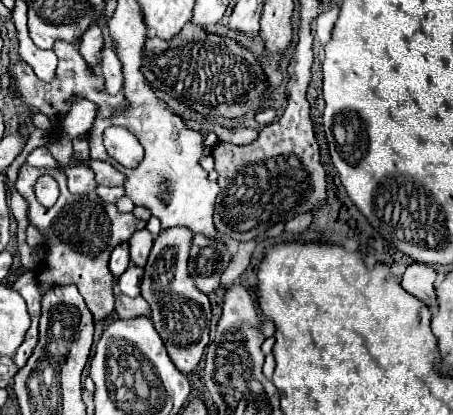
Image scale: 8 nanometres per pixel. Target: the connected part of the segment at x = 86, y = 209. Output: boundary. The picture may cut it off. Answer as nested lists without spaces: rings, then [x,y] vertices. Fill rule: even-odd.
[[[22,165],[18,181],[16,181],[16,189],[22,197],[28,199],[30,223],[36,225],[44,233],[46,245],[50,249],[46,267],[40,269],[40,273],[38,273],[40,293],[44,293],[46,289],[50,289],[54,285],[76,285],[80,295],[84,297],[90,313],[94,315],[94,321],[102,321],[104,317],[108,317],[114,311],[112,285],[116,281],[108,269],[110,253],[116,245],[128,241],[132,237],[132,233],[136,233],[138,229],[144,229],[146,221],[136,219],[132,213],[120,213],[116,209],[116,205],[104,203],[96,193],[88,193],[88,195],[68,193],[66,175],[62,171],[54,171],[54,169],[36,169],[30,165]],[[42,175],[54,177],[60,187],[60,197],[50,209],[42,207],[34,195],[34,183]]]

